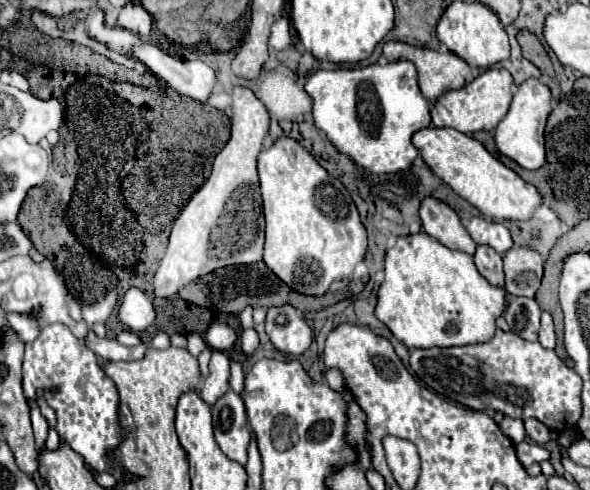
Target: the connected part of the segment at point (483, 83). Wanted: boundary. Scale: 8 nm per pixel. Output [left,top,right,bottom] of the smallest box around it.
[431,68,513,134]

